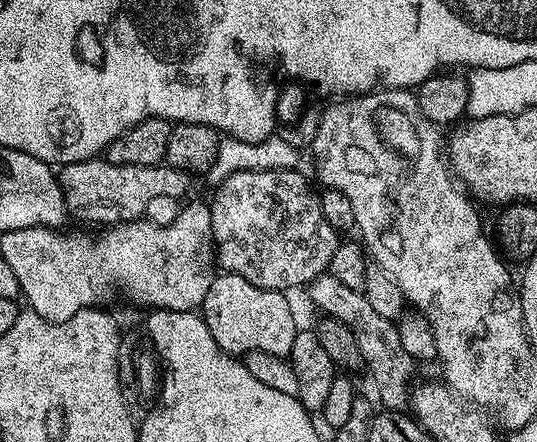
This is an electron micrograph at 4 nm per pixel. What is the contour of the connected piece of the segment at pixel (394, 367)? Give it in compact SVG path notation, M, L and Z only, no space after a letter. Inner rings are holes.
M323 274L310 281L308 285L310 300L329 319L344 322L356 334L356 346L360 346L362 363L374 375L374 384L378 387L378 396L383 400L385 407L390 410L402 410L408 404L408 389L415 379L414 368L416 362L404 350L400 342L400 334L395 321L382 317L368 302L362 291L351 290L340 282L340 278ZM407 387L407 388L406 388Z

